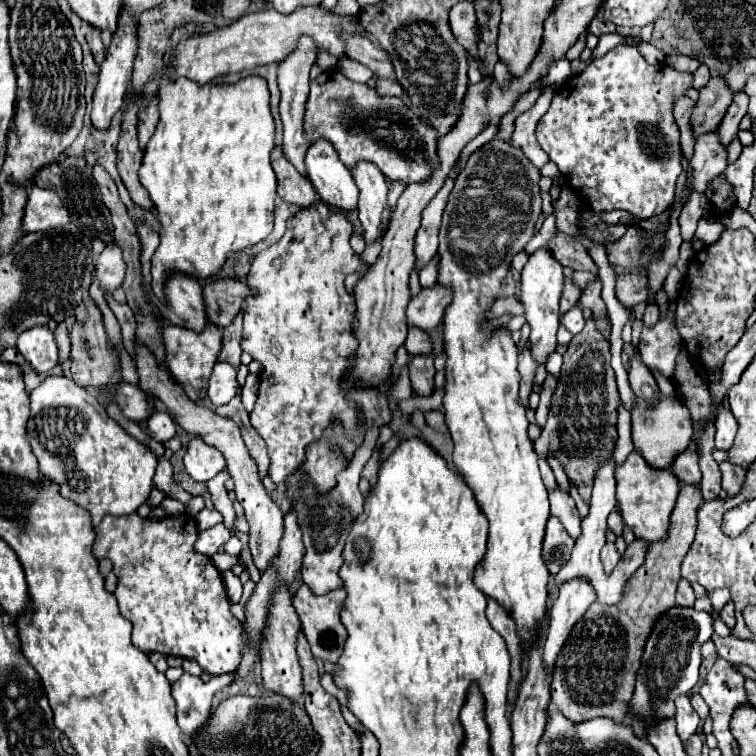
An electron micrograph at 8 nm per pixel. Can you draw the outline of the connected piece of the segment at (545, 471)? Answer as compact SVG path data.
M540 461L540 471L542 471L542 481L544 481L544 485L546 485L546 489L548 491L552 491L552 489L556 489L556 477L554 477L554 473L552 473L552 469L550 469L550 465L546 463L546 461Z

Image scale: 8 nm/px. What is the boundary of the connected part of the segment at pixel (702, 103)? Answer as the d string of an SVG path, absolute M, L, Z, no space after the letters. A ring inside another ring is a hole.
M724 75L712 77L706 87L700 89L700 99L696 103L696 109L692 111L692 125L694 125L694 137L714 131L722 117L726 115L726 109L732 103L734 93L728 89L728 83L724 81Z

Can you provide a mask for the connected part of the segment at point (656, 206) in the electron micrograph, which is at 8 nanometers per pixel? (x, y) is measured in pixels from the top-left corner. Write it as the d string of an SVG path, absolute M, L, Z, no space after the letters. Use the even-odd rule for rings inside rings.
M618 45L560 87L548 113L538 121L538 143L576 193L580 193L580 199L596 213L626 209L638 219L658 215L672 205L674 185L682 173L680 131L674 119L674 103L678 97L684 97L688 89L692 89L692 73L676 71L666 63L650 65L638 49Z

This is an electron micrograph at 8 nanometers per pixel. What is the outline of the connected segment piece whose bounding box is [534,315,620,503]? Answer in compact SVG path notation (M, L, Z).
M590 315L586 319L584 329L572 337L564 353L564 365L558 387L552 395L552 409L548 421L542 429L542 435L534 441L540 459L554 457L558 459L558 463L562 463L564 473L574 483L574 487L586 503L590 501L596 469L600 467L600 463L612 457L618 439L618 405L620 395L616 387L616 375L610 365L608 341L596 327L594 315Z

